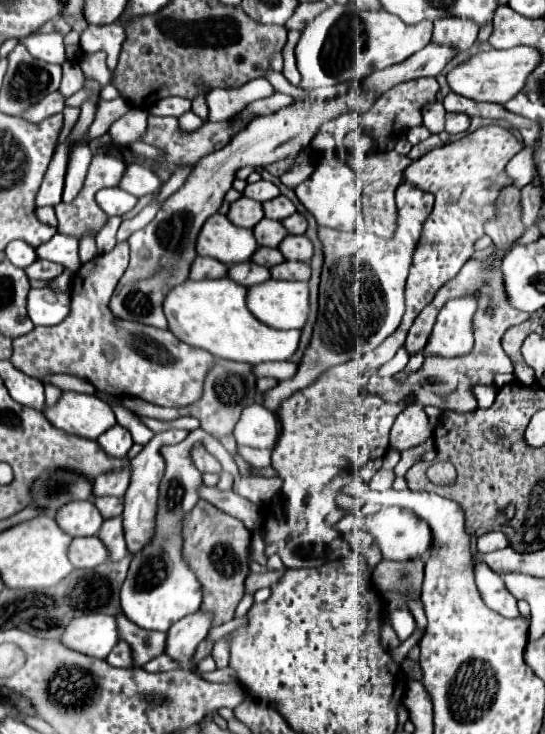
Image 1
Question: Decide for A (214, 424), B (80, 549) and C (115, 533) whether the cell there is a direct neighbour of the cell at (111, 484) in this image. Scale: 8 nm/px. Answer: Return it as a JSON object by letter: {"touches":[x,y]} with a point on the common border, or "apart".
{"A":"apart","B":"apart","C":"apart"}

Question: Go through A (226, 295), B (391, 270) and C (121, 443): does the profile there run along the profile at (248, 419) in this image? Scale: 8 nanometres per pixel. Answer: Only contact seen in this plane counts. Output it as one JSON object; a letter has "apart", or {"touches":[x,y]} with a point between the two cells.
{"A":"apart","B":{"touches":[268,410]},"C":"apart"}

